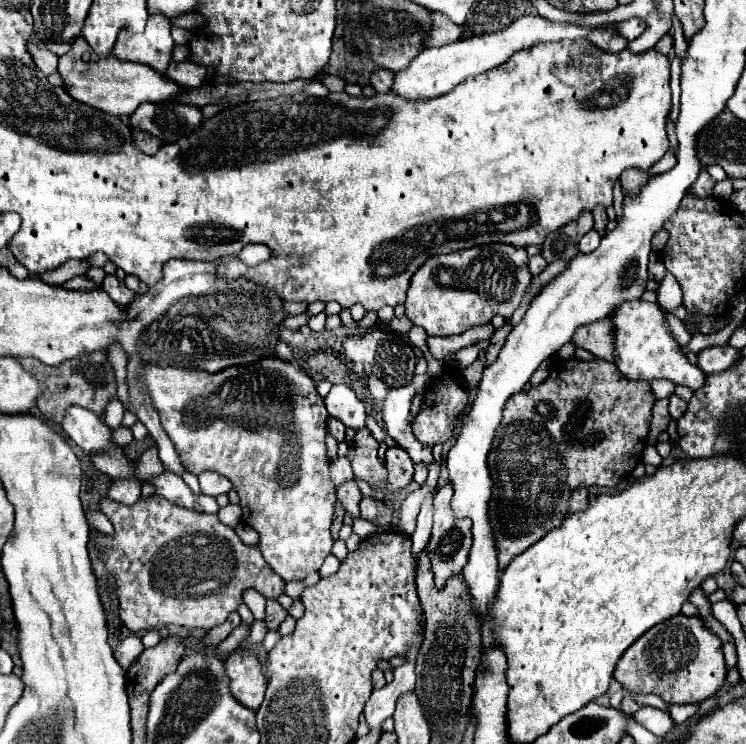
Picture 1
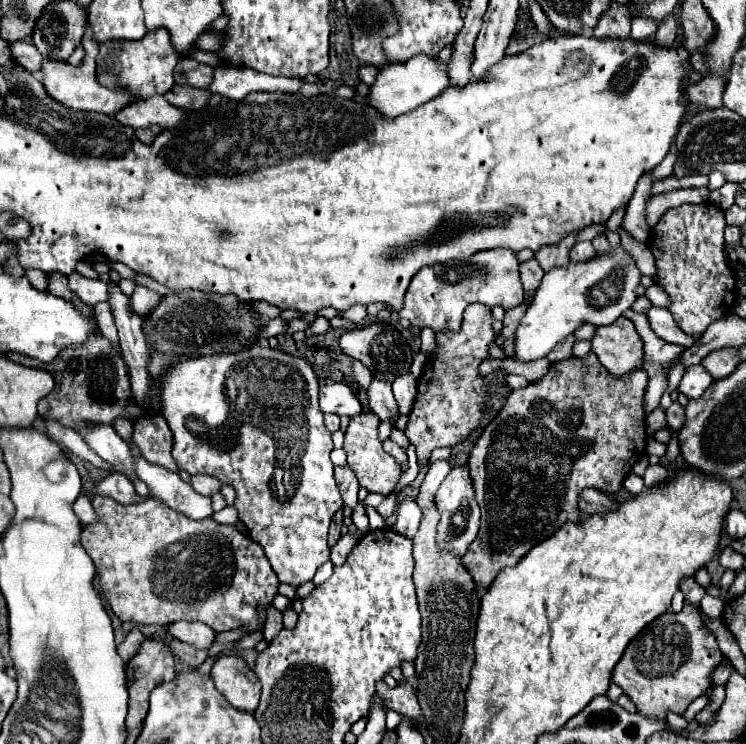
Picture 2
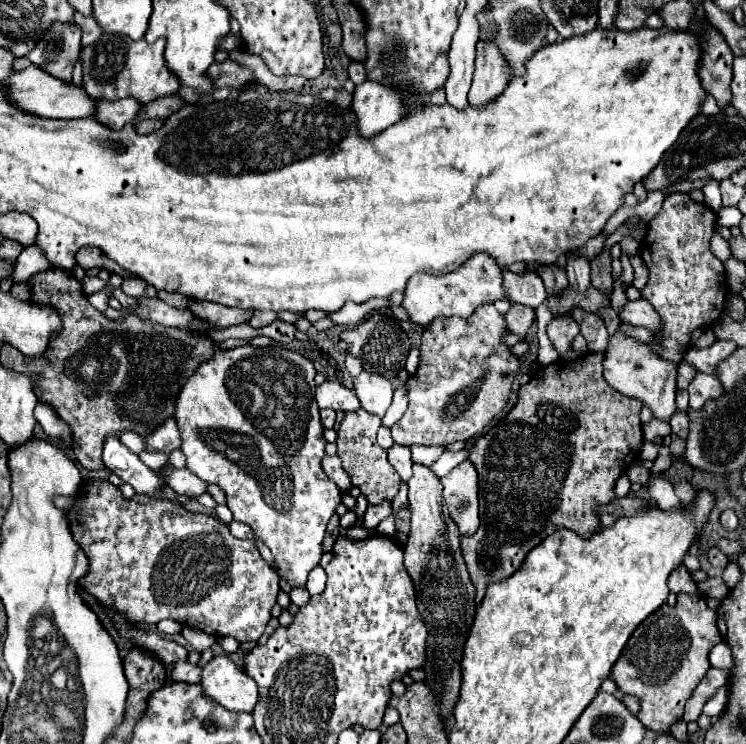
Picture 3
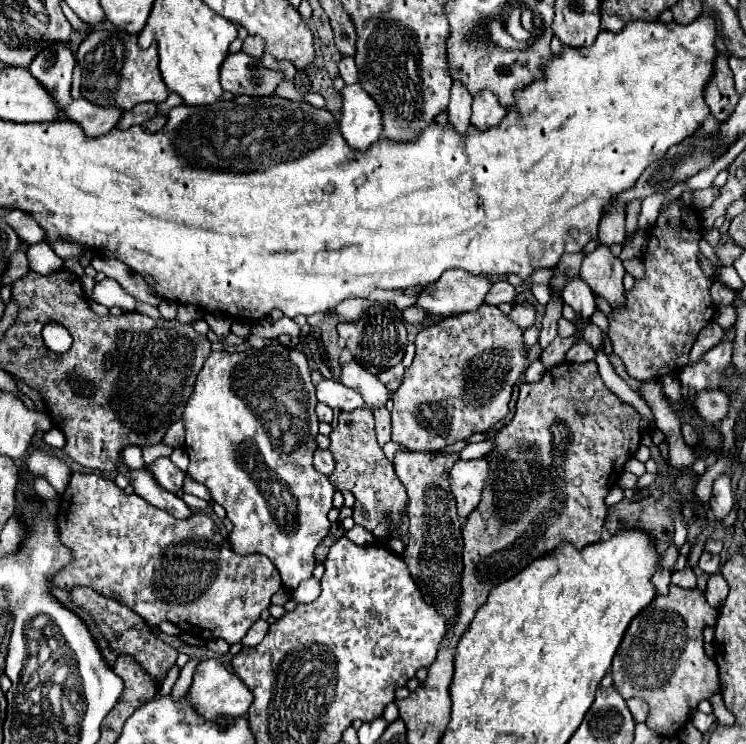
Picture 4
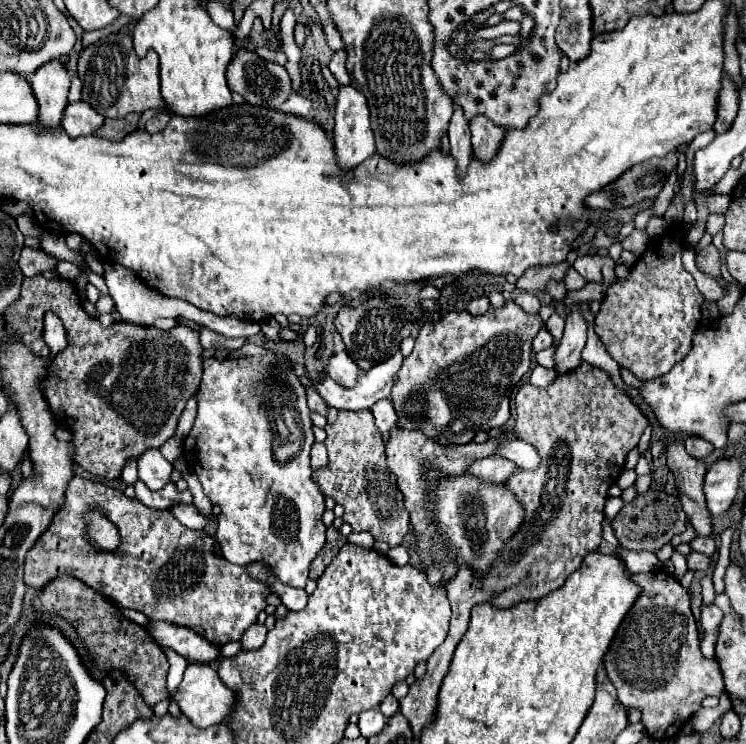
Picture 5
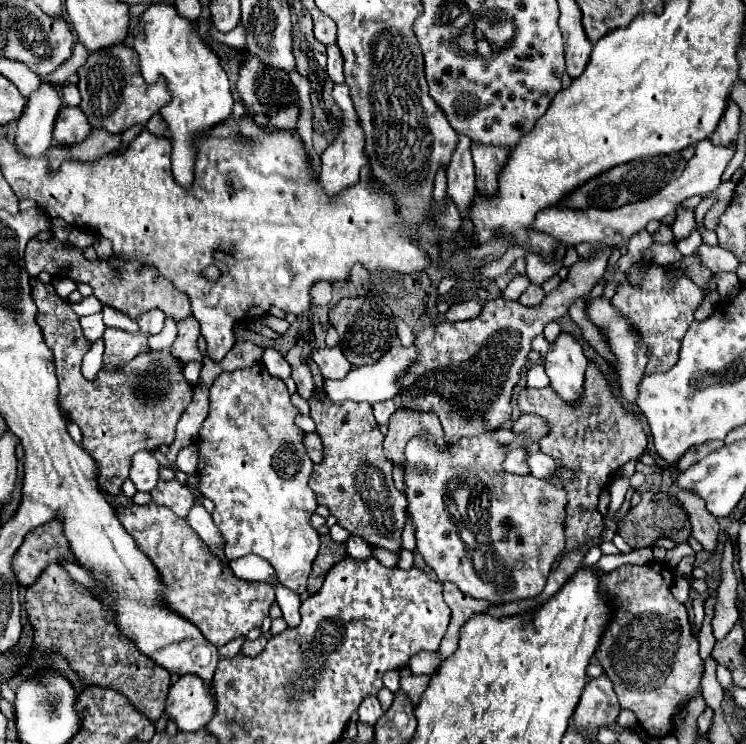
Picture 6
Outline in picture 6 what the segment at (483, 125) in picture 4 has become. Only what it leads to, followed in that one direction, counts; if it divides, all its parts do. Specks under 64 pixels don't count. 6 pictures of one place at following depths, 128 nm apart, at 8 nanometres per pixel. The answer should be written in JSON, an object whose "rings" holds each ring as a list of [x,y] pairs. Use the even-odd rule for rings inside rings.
{"rings":[[[472,144],[472,158],[476,168],[476,192],[480,196],[494,196],[498,192],[498,176],[510,156],[510,150],[496,146]]]}

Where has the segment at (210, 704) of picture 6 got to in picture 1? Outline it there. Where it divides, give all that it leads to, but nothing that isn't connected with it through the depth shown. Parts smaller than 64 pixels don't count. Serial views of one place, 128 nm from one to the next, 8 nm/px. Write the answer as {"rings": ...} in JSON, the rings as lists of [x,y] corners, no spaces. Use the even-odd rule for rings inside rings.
{"rings":[[[234,650],[224,660],[224,668],[226,676],[230,678],[230,694],[242,706],[258,710],[266,692],[266,678],[258,658],[246,650]]]}

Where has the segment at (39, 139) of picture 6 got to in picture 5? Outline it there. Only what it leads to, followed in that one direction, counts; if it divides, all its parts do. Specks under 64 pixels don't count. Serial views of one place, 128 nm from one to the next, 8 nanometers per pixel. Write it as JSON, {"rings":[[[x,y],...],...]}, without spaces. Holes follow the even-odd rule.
{"rings":[[[52,60],[28,76],[28,84],[38,102],[40,128],[54,128],[62,120],[62,112],[68,104],[70,74],[60,60]]]}

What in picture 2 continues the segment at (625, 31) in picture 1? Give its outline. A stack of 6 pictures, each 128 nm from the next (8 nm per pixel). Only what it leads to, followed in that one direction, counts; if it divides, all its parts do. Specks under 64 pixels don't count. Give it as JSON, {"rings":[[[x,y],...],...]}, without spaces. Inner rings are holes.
{"rings":[[[638,16],[638,18],[632,20],[632,38],[634,38],[634,40],[648,40],[648,38],[654,38],[656,26],[658,26],[656,20]]]}

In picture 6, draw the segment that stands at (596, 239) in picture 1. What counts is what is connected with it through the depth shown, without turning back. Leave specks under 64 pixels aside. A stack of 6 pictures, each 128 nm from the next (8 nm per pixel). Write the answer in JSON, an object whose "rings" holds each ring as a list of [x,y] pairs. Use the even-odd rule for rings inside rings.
{"rings":[[[560,334],[552,350],[544,358],[544,368],[550,378],[550,388],[566,402],[574,404],[584,392],[584,370],[588,360],[580,342],[572,334]]]}

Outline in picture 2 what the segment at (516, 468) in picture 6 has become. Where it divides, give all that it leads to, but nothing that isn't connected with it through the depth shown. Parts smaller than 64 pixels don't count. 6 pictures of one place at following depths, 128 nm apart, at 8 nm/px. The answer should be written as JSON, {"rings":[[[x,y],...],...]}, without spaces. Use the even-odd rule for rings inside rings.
{"rings":[[[454,466],[450,470],[450,474],[446,476],[446,480],[440,484],[436,492],[436,502],[442,514],[442,520],[438,524],[438,538],[436,538],[438,548],[444,552],[452,552],[456,556],[464,556],[464,552],[468,550],[468,544],[472,544],[472,540],[476,538],[478,524],[480,524],[480,508],[474,498],[472,478],[466,466]]]}

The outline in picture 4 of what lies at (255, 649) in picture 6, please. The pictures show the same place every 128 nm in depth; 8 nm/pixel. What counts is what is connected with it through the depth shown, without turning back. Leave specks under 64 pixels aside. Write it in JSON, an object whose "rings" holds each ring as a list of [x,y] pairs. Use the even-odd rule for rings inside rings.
{"rings":[[[258,620],[256,624],[252,624],[252,628],[246,632],[244,640],[240,642],[242,646],[258,646],[262,642],[262,638],[268,632],[268,622],[266,620]]]}

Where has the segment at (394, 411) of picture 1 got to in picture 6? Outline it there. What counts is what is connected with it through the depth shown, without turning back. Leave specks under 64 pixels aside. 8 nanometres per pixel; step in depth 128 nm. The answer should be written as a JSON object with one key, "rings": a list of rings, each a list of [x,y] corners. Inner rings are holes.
{"rings":[[[326,346],[326,348],[314,350],[312,360],[318,364],[318,368],[326,380],[342,380],[352,368],[338,346],[334,346],[334,348]]]}

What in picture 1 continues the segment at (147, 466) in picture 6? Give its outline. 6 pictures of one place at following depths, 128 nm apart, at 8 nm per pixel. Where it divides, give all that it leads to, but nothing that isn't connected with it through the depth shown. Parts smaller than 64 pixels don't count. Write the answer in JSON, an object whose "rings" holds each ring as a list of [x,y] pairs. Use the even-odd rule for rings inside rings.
{"rings":[[[204,472],[198,476],[198,480],[200,480],[202,494],[208,494],[208,496],[226,494],[232,490],[232,482],[226,476],[220,476],[216,472]]]}

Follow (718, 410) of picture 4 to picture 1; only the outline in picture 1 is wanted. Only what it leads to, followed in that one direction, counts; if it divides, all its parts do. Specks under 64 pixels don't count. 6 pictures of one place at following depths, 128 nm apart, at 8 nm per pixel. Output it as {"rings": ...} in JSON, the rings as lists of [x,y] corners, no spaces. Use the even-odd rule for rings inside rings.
{"rings":[[[634,300],[622,304],[614,316],[610,316],[616,328],[616,356],[618,356],[618,370],[628,376],[630,380],[656,380],[668,378],[674,384],[688,386],[690,390],[698,390],[706,382],[706,374],[688,362],[682,354],[680,346],[668,332],[668,324],[664,320],[664,312],[658,304]]]}

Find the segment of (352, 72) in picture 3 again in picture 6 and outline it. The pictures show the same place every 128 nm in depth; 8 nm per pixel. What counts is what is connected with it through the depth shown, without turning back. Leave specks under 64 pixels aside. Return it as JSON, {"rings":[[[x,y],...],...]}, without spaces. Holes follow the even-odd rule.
{"rings":[[[336,44],[328,46],[328,48],[326,48],[326,56],[328,56],[326,72],[328,72],[330,80],[332,80],[332,82],[336,82],[336,84],[344,82],[344,76],[342,76],[342,62],[344,62],[344,60],[342,60],[342,56],[340,56],[338,46],[336,46]]]}

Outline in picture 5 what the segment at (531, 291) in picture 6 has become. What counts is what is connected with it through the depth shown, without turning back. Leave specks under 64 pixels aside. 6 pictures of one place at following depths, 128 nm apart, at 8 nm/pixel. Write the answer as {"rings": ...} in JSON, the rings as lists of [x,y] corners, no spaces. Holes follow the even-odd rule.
{"rings":[[[520,292],[520,294],[516,296],[516,304],[520,304],[520,308],[524,308],[524,310],[530,312],[530,314],[540,310],[540,300],[538,300],[538,296],[532,294],[532,292]]]}

